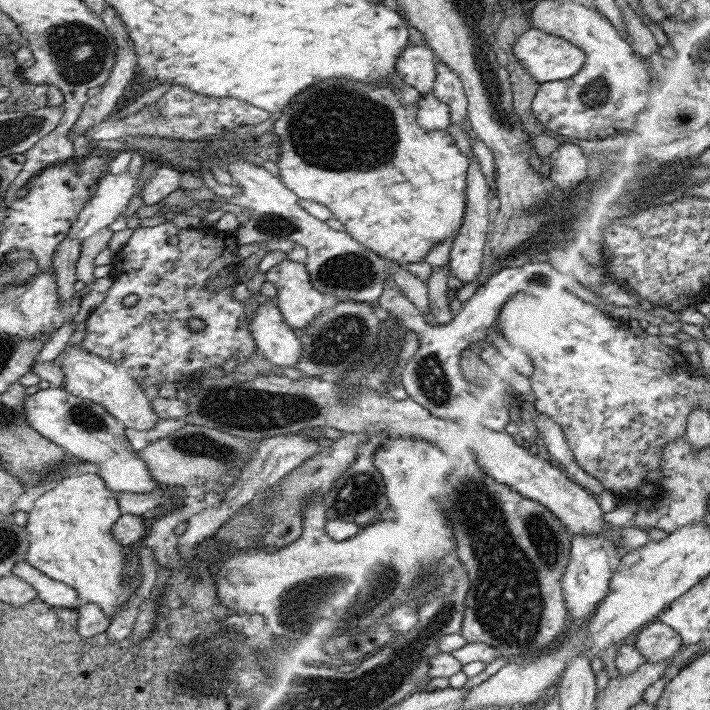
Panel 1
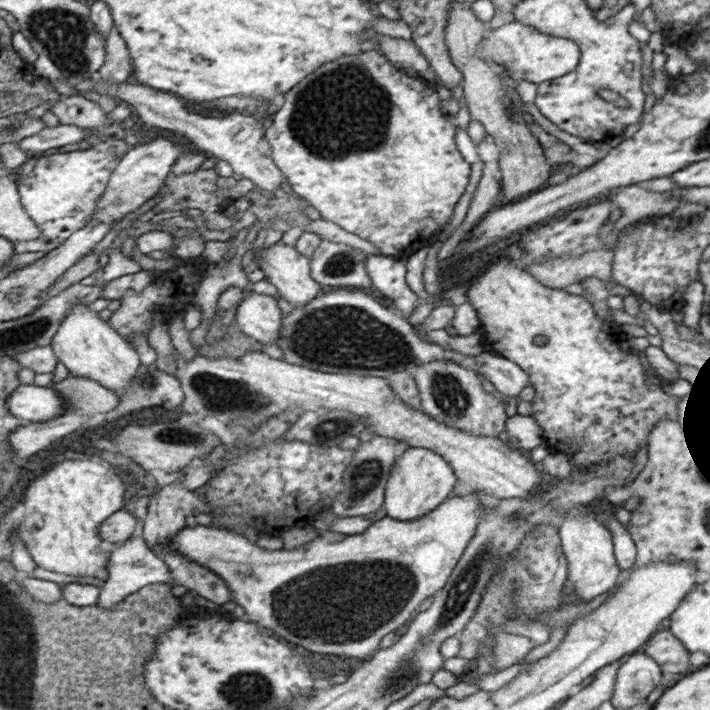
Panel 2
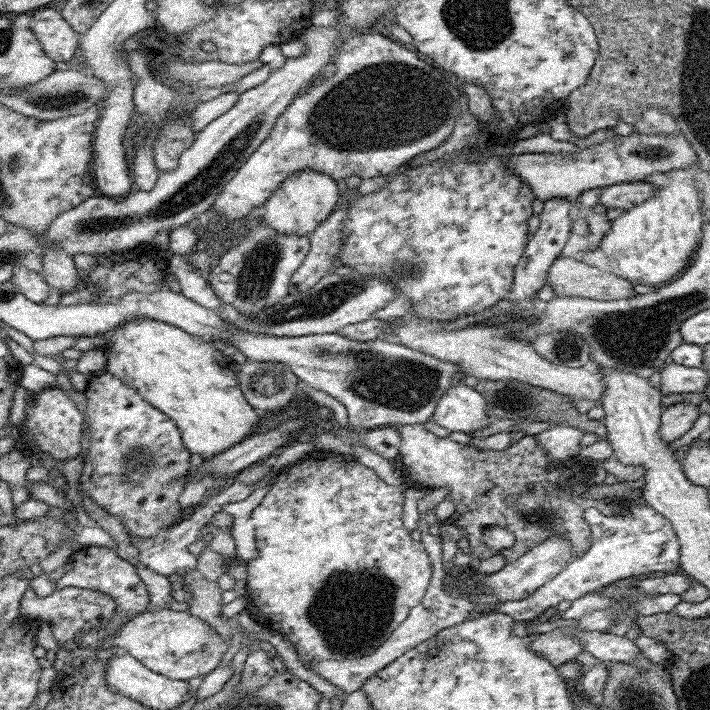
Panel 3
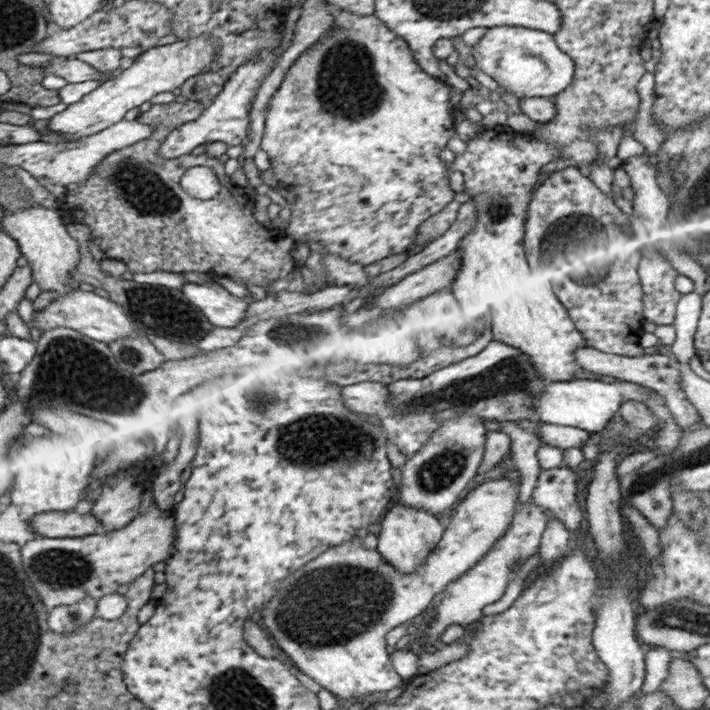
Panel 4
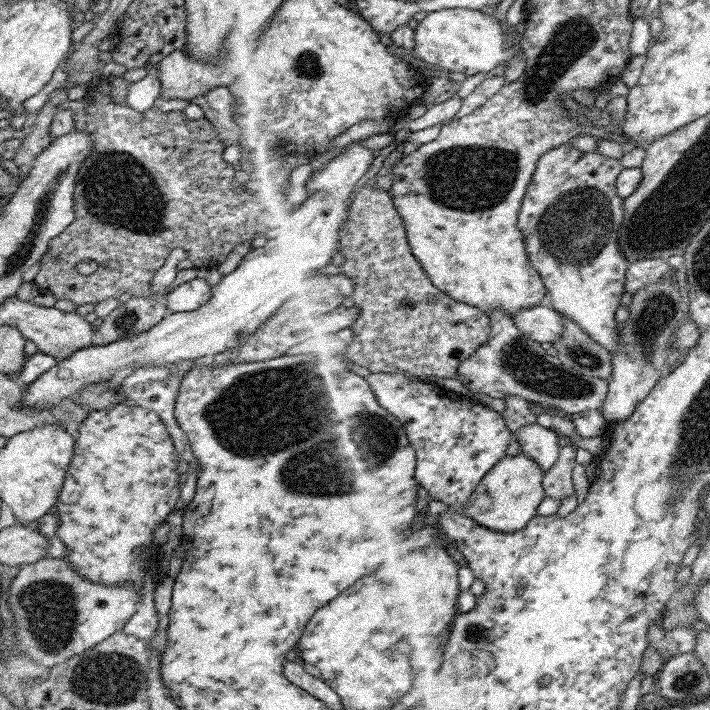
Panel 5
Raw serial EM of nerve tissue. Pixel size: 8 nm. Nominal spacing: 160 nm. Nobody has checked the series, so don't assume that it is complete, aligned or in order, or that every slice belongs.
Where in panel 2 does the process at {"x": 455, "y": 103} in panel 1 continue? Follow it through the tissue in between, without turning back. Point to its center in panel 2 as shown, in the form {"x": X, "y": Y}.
{"x": 427, "y": 15}

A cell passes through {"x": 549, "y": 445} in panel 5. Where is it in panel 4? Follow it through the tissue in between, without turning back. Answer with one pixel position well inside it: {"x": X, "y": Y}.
{"x": 556, "y": 491}

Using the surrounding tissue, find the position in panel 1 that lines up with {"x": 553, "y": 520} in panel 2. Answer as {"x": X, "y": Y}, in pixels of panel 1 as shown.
{"x": 557, "y": 514}

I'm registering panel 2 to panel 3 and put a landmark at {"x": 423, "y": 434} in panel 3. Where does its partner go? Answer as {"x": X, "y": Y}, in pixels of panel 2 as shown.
{"x": 282, "y": 281}

